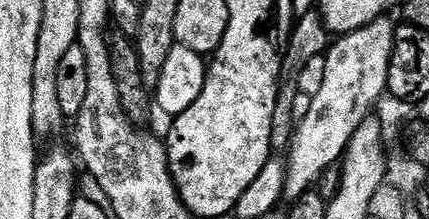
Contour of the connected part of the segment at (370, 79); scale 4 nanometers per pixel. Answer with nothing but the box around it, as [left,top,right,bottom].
[284,17,395,200]

